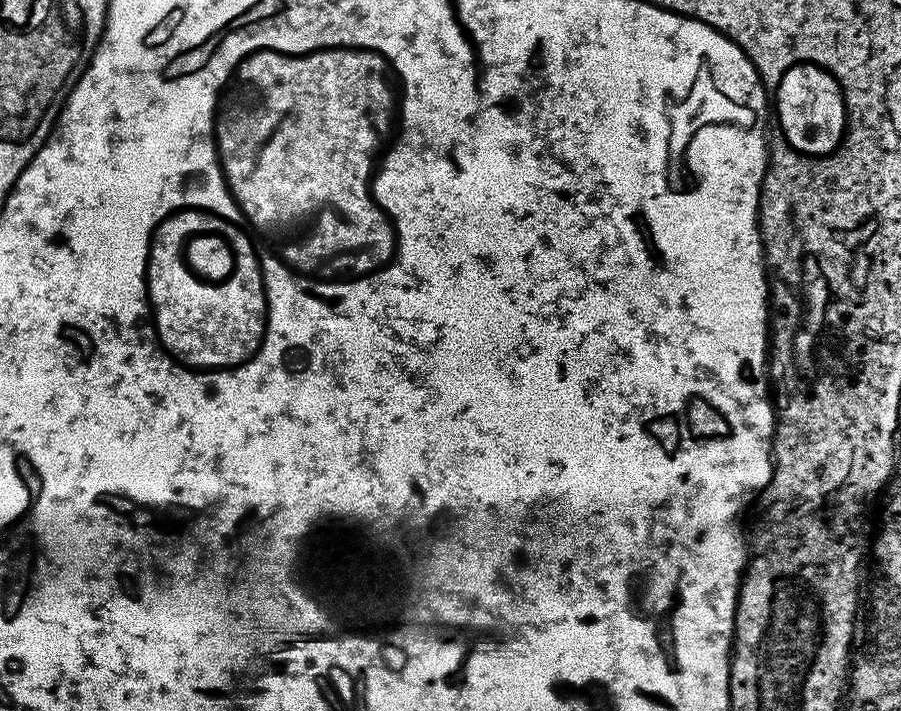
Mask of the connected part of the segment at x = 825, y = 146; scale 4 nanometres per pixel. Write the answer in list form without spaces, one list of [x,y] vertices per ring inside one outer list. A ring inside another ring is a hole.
[[[805,60],[808,63],[808,84],[804,84],[806,99],[802,112],[787,116],[778,121],[778,139],[784,143],[785,149],[797,156],[797,161],[823,161],[836,153],[836,148],[841,143],[847,143],[844,138],[845,130],[849,126],[848,118],[843,114],[846,103],[843,96],[836,92],[837,87],[828,81],[828,72],[816,65],[816,60]],[[822,92],[826,94],[820,94]],[[813,156],[813,158],[811,157]]]

